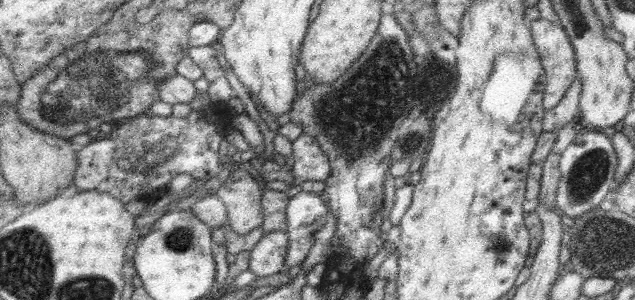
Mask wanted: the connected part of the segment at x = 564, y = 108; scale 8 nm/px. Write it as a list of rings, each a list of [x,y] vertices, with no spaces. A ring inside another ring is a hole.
[[[576,74],[575,80],[569,85],[560,102],[549,110],[544,110],[541,120],[542,132],[554,132],[558,128],[565,127],[579,111],[579,98],[581,81]]]

